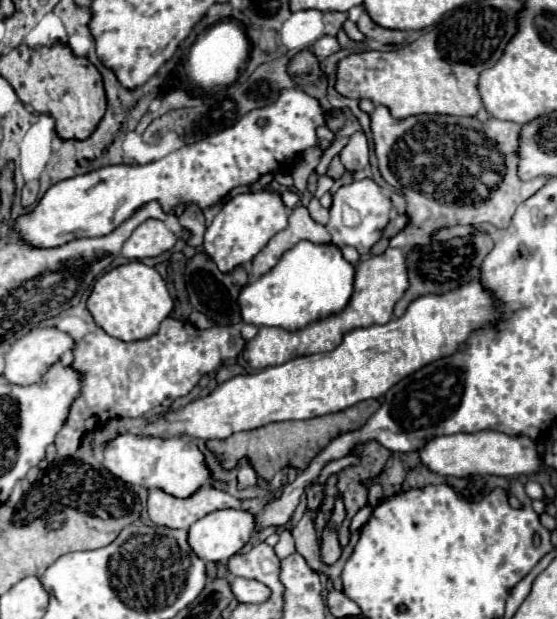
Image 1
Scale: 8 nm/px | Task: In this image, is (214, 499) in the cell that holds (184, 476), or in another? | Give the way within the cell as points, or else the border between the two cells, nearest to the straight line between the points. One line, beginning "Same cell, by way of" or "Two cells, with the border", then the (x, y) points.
Two cells, with the border (146, 491), (148, 489), (159, 489), (171, 496), (175, 496), (175, 498), (185, 499), (205, 486), (221, 488)

